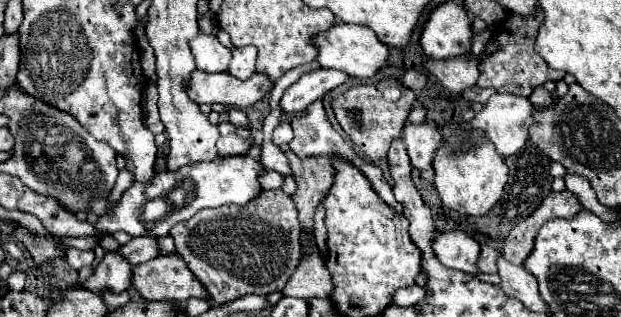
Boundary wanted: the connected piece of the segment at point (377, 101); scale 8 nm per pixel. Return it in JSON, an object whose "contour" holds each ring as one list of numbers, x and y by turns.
{"contour":[[381,79,375,85,355,85,343,95,335,97,331,101,331,107,335,111,335,117,343,131,351,137,351,141,357,145,357,149,371,161,387,159,387,151,391,147,393,139,401,137,401,131,405,127,407,115,411,113,415,103,415,93,407,87,403,87,395,79]]}

